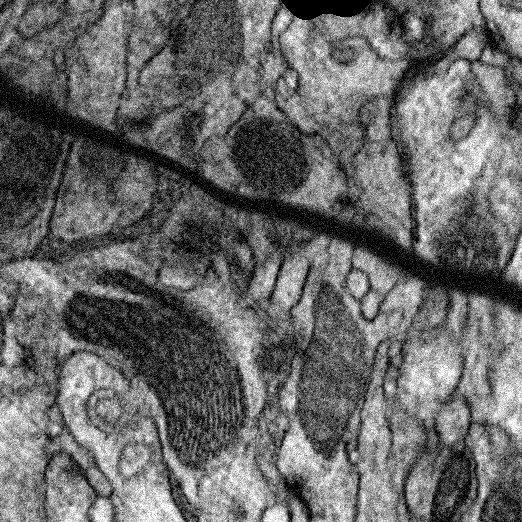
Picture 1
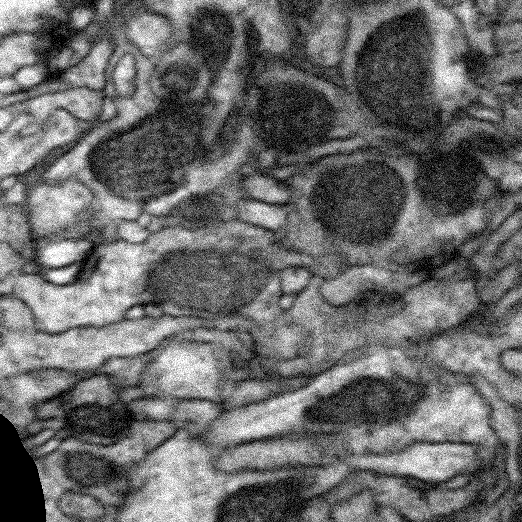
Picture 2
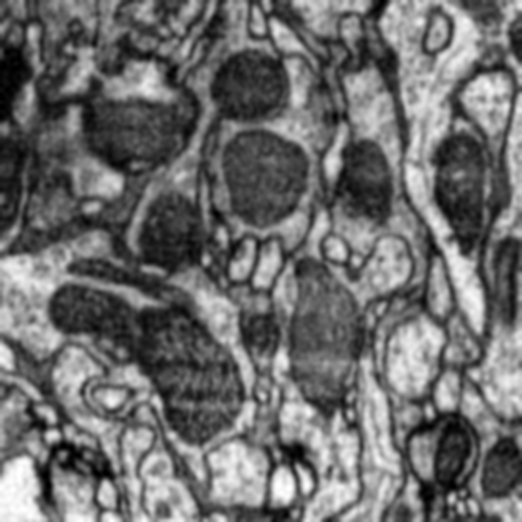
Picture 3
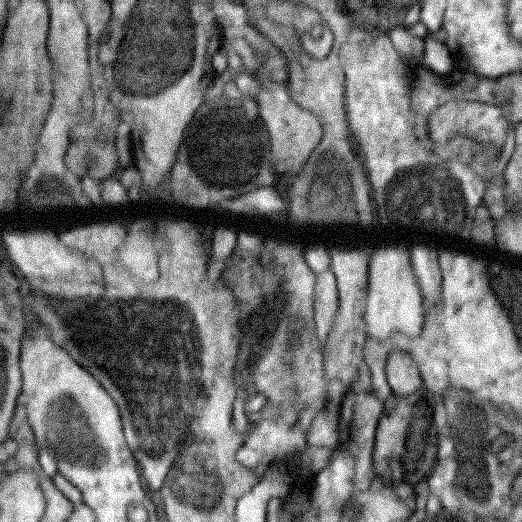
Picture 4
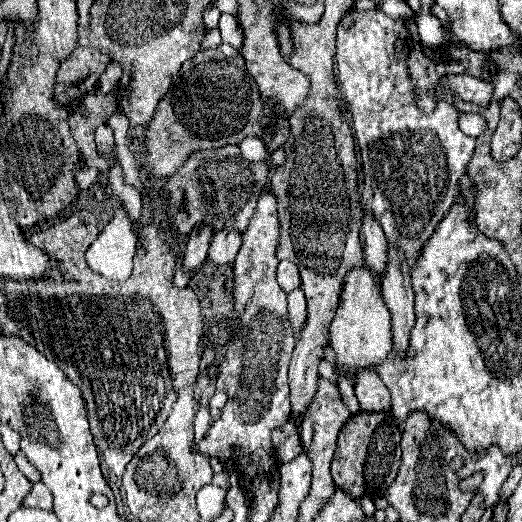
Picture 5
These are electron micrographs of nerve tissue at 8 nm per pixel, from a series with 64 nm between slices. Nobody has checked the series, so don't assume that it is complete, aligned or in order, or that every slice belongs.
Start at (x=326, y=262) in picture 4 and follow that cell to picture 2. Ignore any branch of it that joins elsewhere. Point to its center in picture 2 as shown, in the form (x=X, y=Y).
(x=294, y=279)

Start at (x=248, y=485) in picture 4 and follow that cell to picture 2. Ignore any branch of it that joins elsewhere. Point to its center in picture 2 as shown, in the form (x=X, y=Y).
(x=50, y=208)

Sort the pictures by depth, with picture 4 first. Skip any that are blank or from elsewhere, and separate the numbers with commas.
4, 5, 1, 3, 2

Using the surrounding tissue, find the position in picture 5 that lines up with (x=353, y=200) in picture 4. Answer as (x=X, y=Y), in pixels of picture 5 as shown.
(x=337, y=153)

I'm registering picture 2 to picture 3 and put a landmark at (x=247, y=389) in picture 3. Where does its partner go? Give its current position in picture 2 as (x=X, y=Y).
(x=147, y=207)

